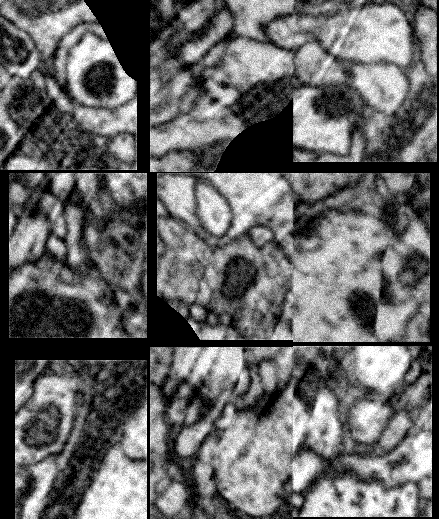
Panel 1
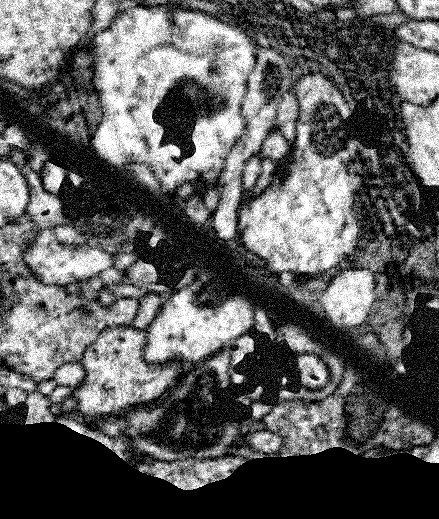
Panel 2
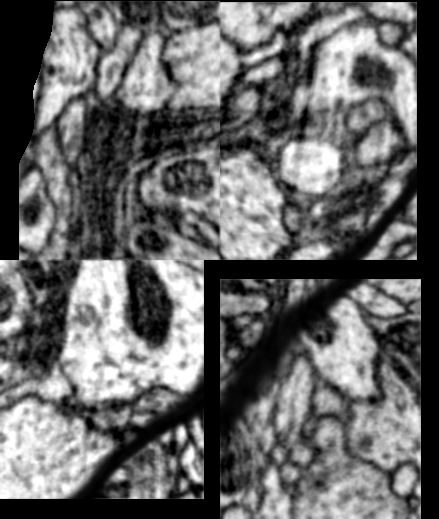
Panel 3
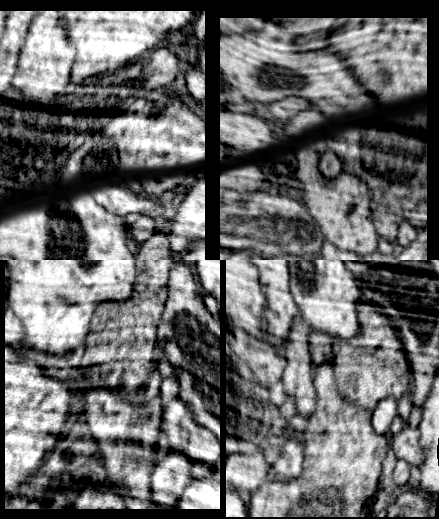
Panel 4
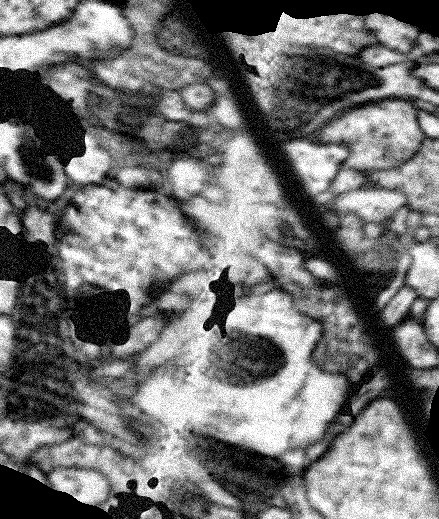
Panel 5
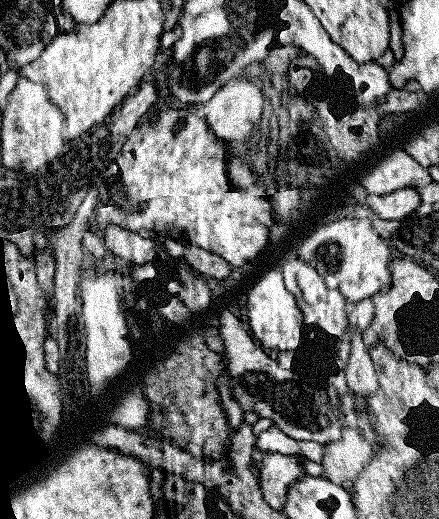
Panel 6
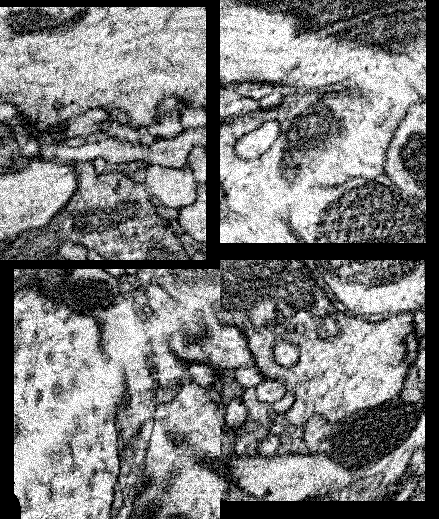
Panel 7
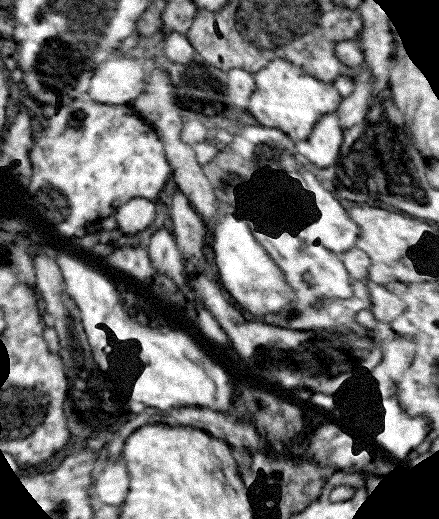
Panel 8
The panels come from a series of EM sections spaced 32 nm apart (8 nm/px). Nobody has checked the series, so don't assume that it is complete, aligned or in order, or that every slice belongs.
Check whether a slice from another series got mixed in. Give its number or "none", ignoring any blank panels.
7

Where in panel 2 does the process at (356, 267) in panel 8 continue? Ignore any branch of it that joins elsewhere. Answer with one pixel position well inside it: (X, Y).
(149, 306)

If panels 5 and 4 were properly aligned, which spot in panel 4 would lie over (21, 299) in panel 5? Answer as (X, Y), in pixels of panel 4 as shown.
(89, 82)

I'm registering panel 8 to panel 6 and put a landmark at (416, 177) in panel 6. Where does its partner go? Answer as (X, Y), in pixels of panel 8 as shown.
(324, 103)

